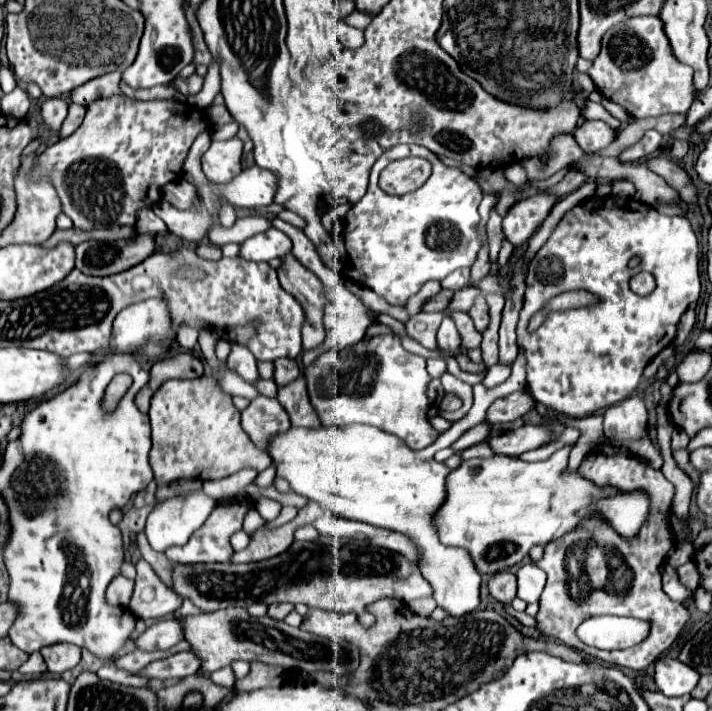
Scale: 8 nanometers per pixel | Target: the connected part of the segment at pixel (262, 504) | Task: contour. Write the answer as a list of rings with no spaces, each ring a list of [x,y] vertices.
[[[260,498],[260,500],[256,502],[256,510],[260,512],[260,516],[262,516],[266,522],[270,522],[270,520],[274,520],[274,518],[280,514],[280,510],[282,510],[282,504],[280,504],[278,500]]]

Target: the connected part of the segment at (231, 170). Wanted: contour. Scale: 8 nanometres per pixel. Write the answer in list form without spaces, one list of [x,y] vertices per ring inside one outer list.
[[[238,136],[226,142],[212,142],[202,156],[202,172],[210,182],[230,182],[242,170],[240,158],[242,140]]]

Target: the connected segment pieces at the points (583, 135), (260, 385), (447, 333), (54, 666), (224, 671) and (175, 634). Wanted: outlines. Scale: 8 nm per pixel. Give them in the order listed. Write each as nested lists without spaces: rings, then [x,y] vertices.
[[[584,120],[576,130],[574,130],[574,138],[580,144],[580,148],[588,154],[598,152],[602,148],[606,148],[608,144],[612,144],[616,140],[616,130],[610,128],[606,122],[602,120]]]
[[[258,378],[258,380],[254,382],[254,388],[256,388],[260,394],[264,394],[264,396],[270,396],[270,398],[276,396],[276,382],[274,382],[274,380],[262,380],[262,378]]]
[[[446,314],[442,324],[438,326],[438,332],[436,332],[436,338],[438,338],[438,348],[440,350],[446,350],[450,354],[456,354],[456,348],[460,348],[460,336],[458,336],[458,330],[456,326],[452,324],[452,318]]]
[[[66,642],[46,646],[40,650],[40,654],[44,656],[48,672],[52,674],[62,674],[80,662],[80,648]]]
[[[224,666],[224,668],[220,668],[220,670],[216,670],[216,672],[212,672],[212,682],[216,682],[216,684],[220,684],[220,686],[232,686],[234,684],[234,674],[232,674],[232,668],[228,666]]]
[[[174,618],[158,620],[150,628],[146,628],[144,634],[140,634],[134,644],[140,650],[152,652],[152,650],[168,650],[176,646],[182,640],[182,626]]]

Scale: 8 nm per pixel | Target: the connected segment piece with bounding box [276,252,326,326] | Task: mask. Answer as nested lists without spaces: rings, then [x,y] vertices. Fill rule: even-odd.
[[[288,252],[282,260],[282,266],[276,270],[278,272],[278,280],[280,286],[284,290],[288,290],[294,298],[298,298],[298,302],[304,308],[304,314],[308,318],[310,324],[314,326],[324,326],[324,302],[326,298],[322,296],[322,282],[320,278],[310,272],[306,266],[302,266],[292,252]]]

